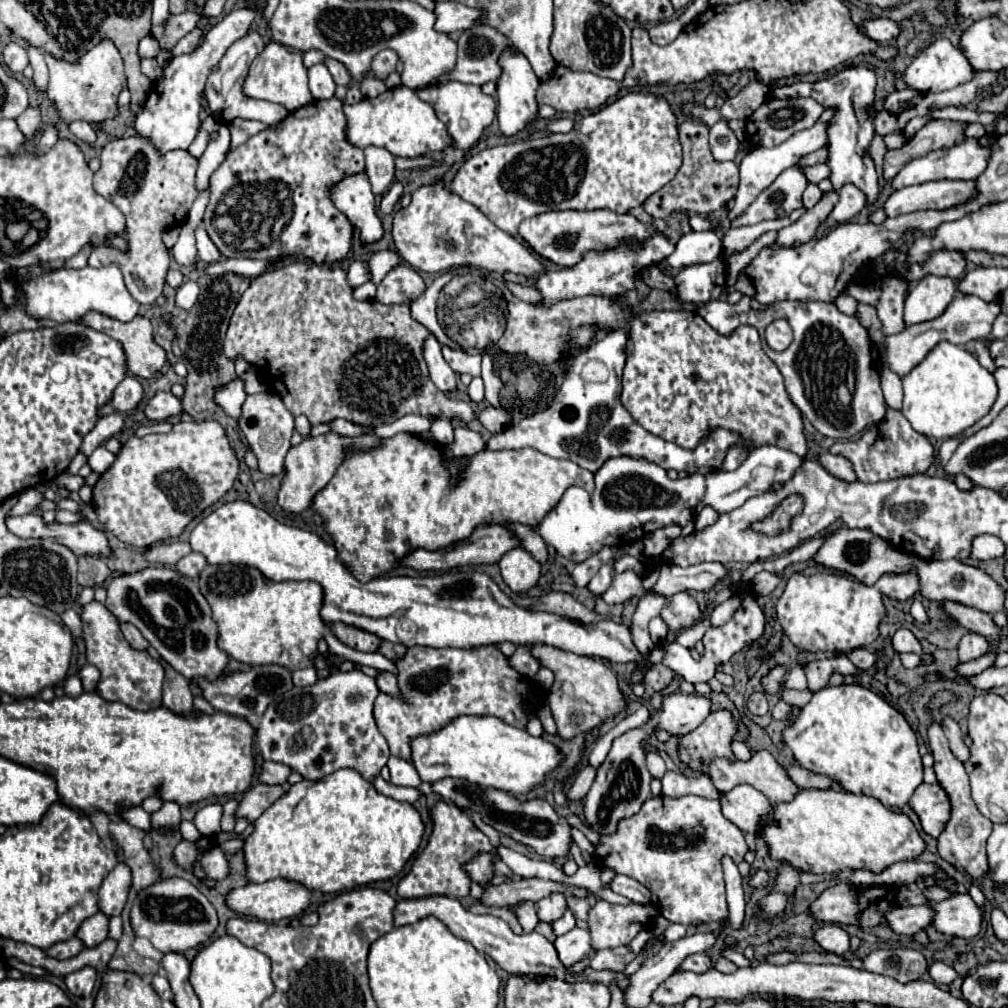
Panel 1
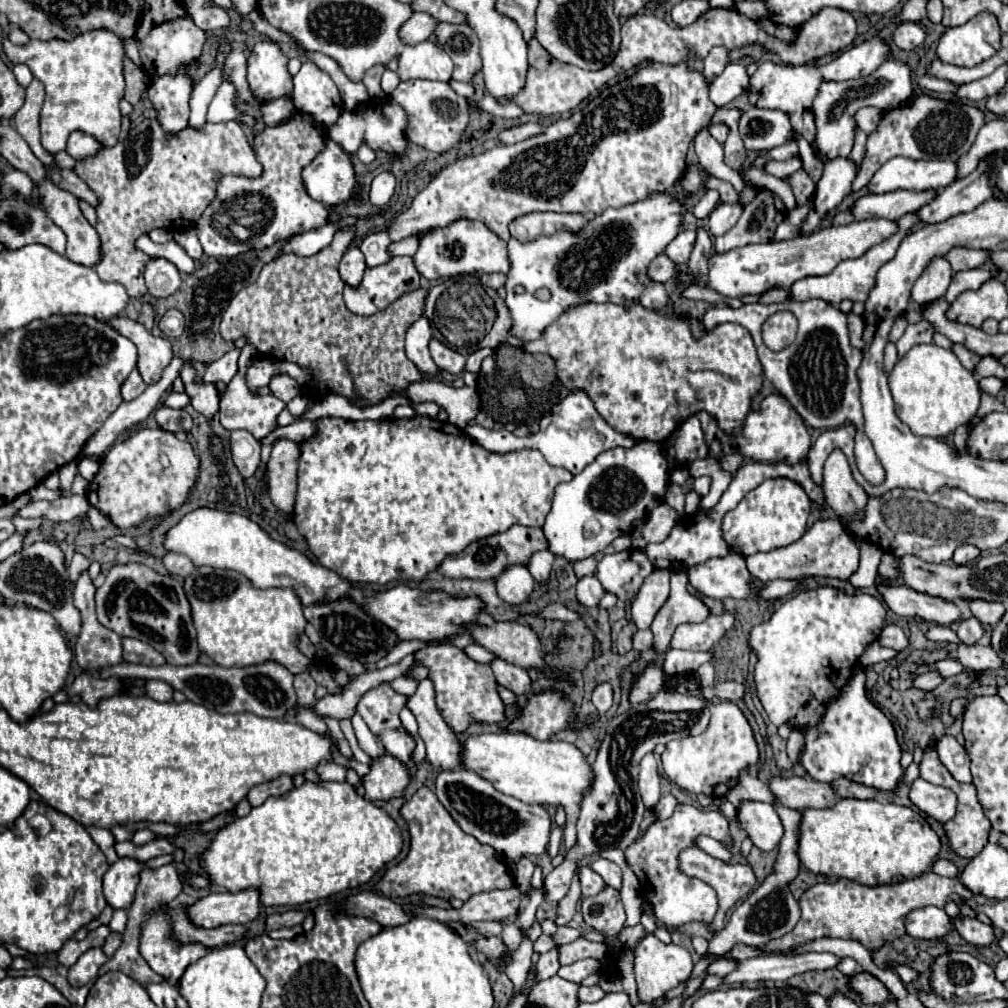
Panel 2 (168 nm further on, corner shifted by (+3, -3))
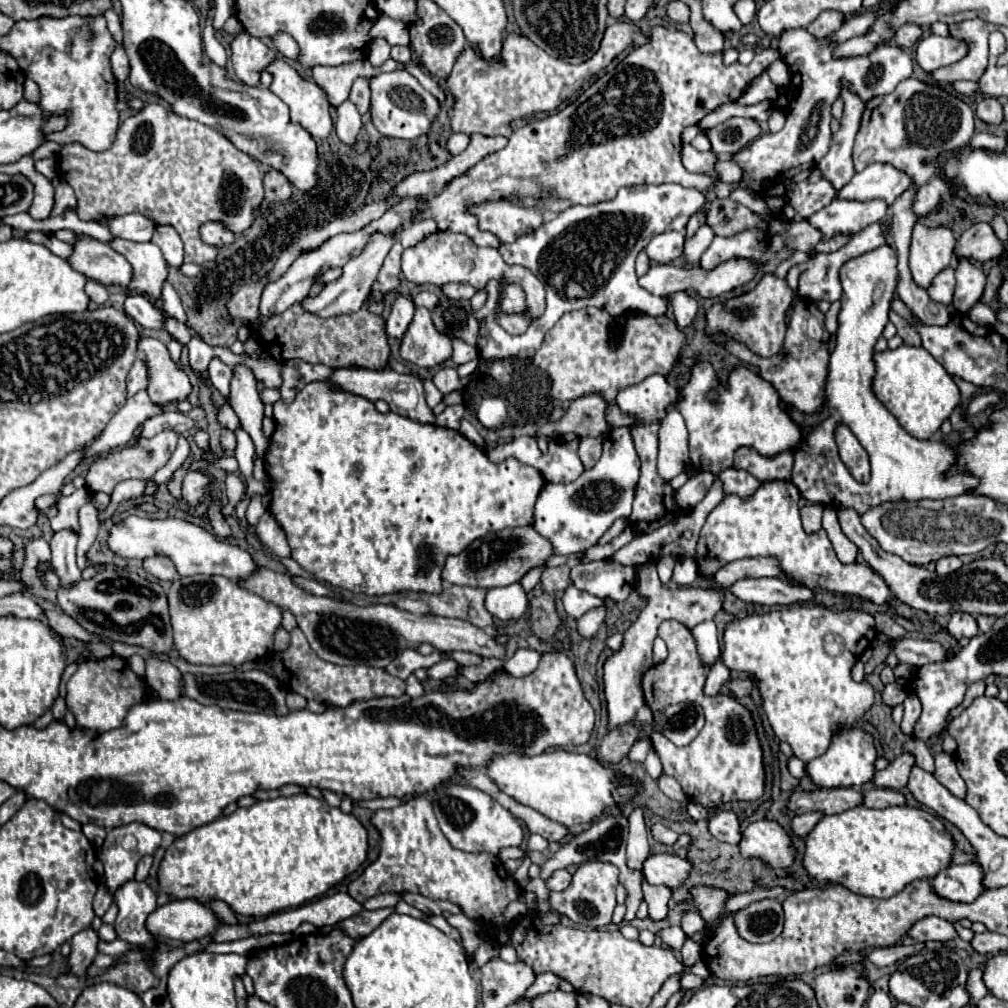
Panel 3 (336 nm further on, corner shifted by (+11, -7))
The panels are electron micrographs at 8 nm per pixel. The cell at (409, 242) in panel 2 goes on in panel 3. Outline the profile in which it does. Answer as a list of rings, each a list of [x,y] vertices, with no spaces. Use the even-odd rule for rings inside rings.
[[[418,219],[410,225],[406,225],[402,231],[400,231],[400,243],[402,247],[412,247],[416,245],[418,241],[422,241],[424,237],[436,233],[436,221],[434,219]]]

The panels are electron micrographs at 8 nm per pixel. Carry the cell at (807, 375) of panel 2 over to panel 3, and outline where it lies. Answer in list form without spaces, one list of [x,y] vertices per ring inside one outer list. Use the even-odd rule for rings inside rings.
[[[796,299],[794,313],[790,319],[790,327],[786,333],[786,343],[778,355],[768,357],[768,359],[754,355],[746,345],[736,343],[732,339],[726,339],[726,345],[724,345],[730,353],[734,353],[744,363],[756,365],[760,369],[760,377],[764,377],[768,383],[774,385],[774,389],[780,393],[780,399],[784,403],[788,403],[790,407],[800,409],[802,413],[814,413],[822,407],[822,403],[824,403],[824,381],[828,377],[828,357],[830,357],[828,339],[830,339],[830,335],[822,329],[818,339],[808,337],[808,335],[814,335],[812,327],[810,327],[812,317],[822,319],[820,325],[824,325],[824,313],[818,311],[814,301],[810,303],[810,299]]]

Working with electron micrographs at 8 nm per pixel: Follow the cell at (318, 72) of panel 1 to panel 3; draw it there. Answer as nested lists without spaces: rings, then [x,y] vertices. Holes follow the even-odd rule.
[[[282,57],[270,61],[264,71],[268,71],[272,75],[272,85],[270,85],[270,91],[274,95],[278,95],[288,107],[290,107],[290,119],[300,123],[314,139],[326,139],[332,131],[332,119],[330,119],[330,103],[328,103],[328,97],[326,93],[316,85],[316,83],[310,83],[306,79],[302,79],[298,75],[298,71],[294,67],[290,67]]]

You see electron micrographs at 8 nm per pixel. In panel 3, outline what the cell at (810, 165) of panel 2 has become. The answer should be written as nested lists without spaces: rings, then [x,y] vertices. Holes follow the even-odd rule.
[[[774,109],[772,115],[770,115],[770,119],[768,119],[768,127],[770,127],[770,131],[772,131],[772,133],[780,131],[780,129],[784,127],[784,121],[786,121],[784,111],[782,111],[782,109]]]

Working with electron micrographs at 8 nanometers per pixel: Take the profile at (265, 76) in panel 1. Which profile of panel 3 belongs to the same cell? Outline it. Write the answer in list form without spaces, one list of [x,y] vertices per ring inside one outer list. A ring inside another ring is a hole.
[[[240,31],[232,35],[230,43],[230,59],[234,65],[234,71],[238,79],[246,85],[258,85],[260,73],[264,71],[264,65],[272,61],[276,53],[258,37],[252,37],[248,31]]]

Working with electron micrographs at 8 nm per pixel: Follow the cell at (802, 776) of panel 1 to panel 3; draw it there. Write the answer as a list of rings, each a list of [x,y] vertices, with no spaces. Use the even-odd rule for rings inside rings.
[[[870,789],[864,793],[864,807],[884,809],[892,805],[906,805],[906,797],[894,789]]]

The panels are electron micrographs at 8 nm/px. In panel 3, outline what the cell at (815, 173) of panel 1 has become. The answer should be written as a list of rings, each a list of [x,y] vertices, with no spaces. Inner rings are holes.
[[[730,159],[728,161],[718,161],[714,165],[714,171],[716,171],[718,179],[726,181],[726,183],[736,183],[742,177],[742,169],[734,161],[730,161]]]

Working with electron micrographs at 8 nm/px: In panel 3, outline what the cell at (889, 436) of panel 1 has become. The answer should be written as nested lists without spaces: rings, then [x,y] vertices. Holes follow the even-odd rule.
[[[882,245],[874,251],[848,259],[840,269],[840,283],[842,307],[838,313],[836,347],[830,353],[826,377],[826,407],[830,417],[817,426],[814,433],[810,433],[796,449],[792,483],[810,503],[822,503],[834,509],[854,509],[858,515],[886,501],[946,499],[972,491],[978,485],[976,477],[968,473],[954,477],[944,475],[956,461],[952,447],[938,441],[920,441],[908,435],[894,415],[880,401],[876,401],[872,393],[874,343],[888,323],[890,299],[894,297],[898,285],[896,251],[888,245]],[[838,425],[848,425],[860,445],[868,451],[872,463],[870,483],[858,483],[840,460],[835,442]]]

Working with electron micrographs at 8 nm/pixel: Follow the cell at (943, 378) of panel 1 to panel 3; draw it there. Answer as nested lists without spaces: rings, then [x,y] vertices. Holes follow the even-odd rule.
[[[900,345],[898,349],[874,353],[874,365],[876,373],[872,379],[872,391],[876,399],[916,439],[930,439],[930,435],[940,429],[942,421],[948,419],[960,403],[960,391],[952,377],[924,347]]]

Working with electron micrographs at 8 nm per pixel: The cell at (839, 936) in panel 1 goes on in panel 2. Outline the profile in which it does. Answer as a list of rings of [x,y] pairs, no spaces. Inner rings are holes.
[[[844,957],[844,959],[840,959],[840,963],[838,963],[838,971],[842,971],[844,975],[852,975],[852,973],[860,973],[862,967],[860,967],[854,959]]]

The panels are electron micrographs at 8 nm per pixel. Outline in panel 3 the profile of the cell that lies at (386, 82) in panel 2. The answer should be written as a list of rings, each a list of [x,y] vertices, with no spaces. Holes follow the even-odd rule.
[[[372,39],[368,45],[368,61],[372,65],[382,65],[390,57],[390,45],[386,39]]]

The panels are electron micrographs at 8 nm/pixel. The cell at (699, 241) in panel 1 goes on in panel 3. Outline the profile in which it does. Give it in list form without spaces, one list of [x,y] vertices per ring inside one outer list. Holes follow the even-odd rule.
[[[668,231],[652,237],[644,251],[654,263],[670,263],[680,257],[682,245],[684,245],[684,235],[678,231]]]

